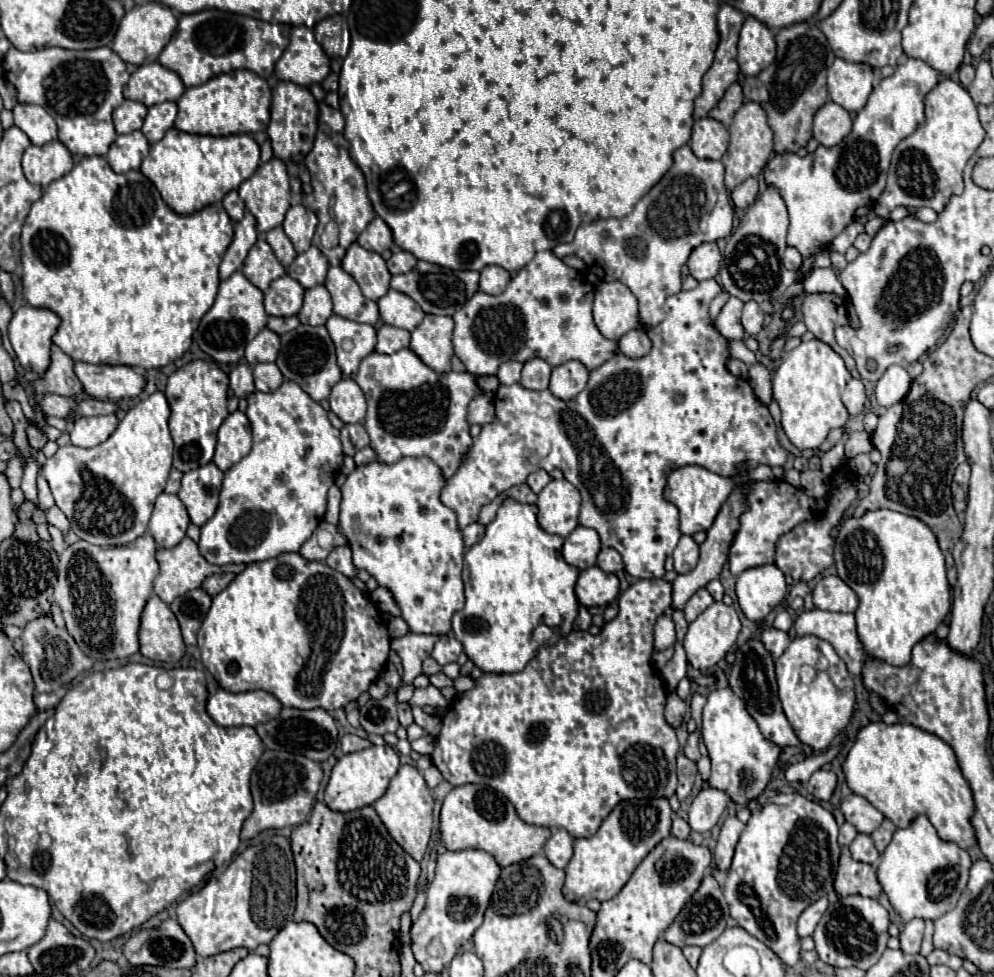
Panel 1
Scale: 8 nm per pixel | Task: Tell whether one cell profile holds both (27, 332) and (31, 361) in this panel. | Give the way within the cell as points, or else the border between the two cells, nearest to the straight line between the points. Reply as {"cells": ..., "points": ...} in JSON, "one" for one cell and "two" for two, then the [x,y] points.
{"cells":"one","points":[[34,346]]}

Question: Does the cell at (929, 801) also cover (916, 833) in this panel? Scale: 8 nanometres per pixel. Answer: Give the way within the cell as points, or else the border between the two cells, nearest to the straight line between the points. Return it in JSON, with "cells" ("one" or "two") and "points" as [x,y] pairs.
{"cells":"two","points":[[897,829],[908,828],[919,816],[925,815],[934,826],[934,829],[936,829],[938,837],[942,841],[957,843],[960,847],[968,850]]}

